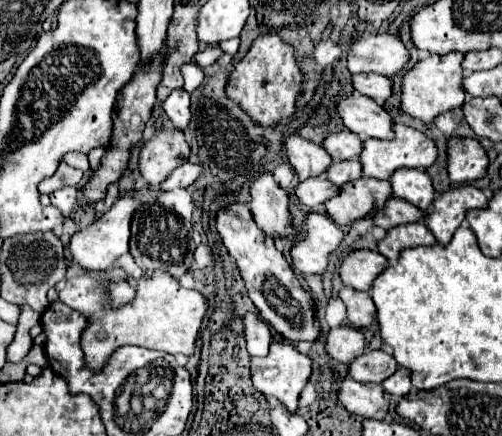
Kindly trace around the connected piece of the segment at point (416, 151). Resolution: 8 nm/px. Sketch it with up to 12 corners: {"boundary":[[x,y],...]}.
{"boundary":[[393,125],[389,141],[365,139],[363,177],[401,167],[425,171],[437,149],[421,131]]}

